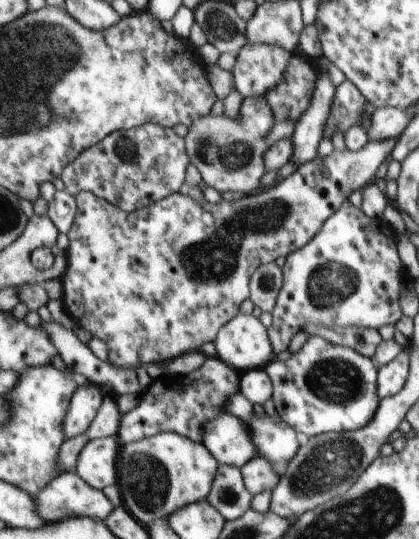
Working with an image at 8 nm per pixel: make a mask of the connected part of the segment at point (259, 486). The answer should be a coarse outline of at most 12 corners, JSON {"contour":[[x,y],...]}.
{"contour":[[255,456],[240,468],[251,496],[279,482],[270,464]]}

